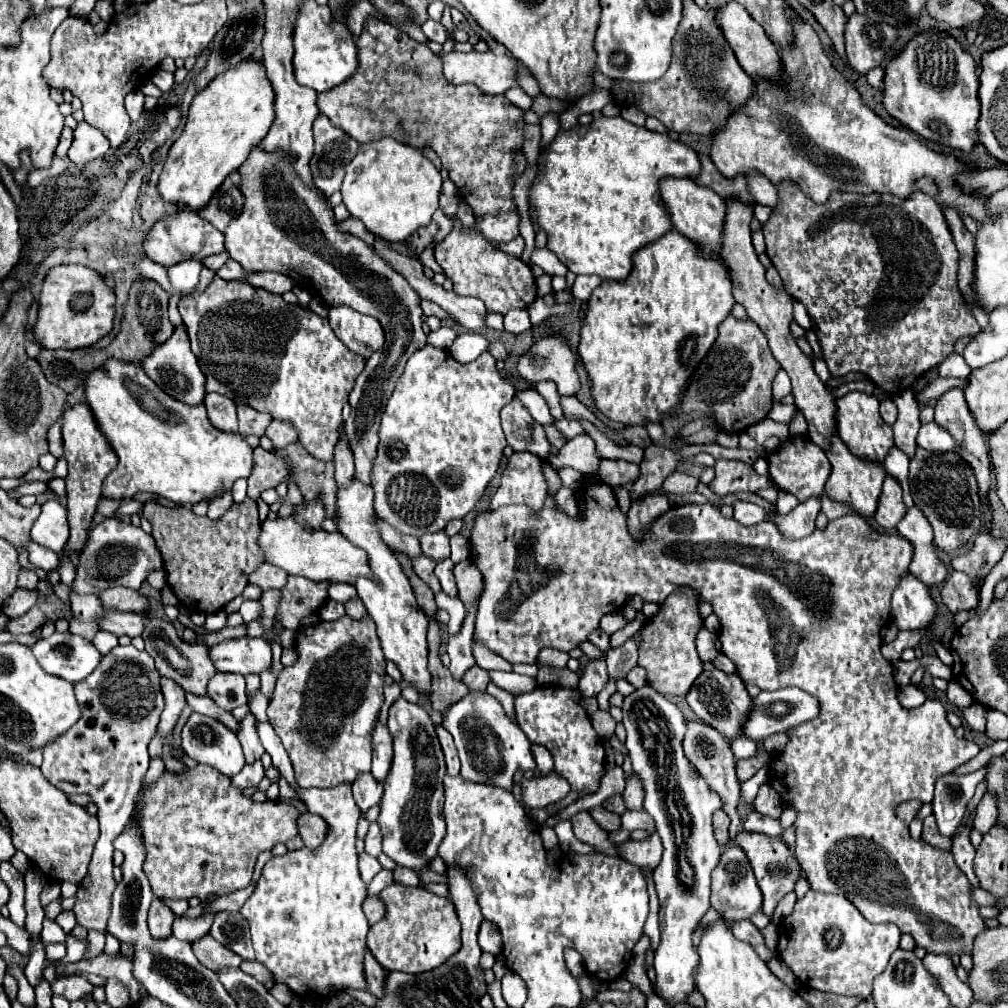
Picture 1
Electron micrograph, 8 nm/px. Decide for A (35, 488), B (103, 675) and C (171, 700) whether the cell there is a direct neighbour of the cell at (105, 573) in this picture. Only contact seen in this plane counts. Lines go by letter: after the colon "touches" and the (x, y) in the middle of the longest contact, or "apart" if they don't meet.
A: apart
B: apart
C: apart

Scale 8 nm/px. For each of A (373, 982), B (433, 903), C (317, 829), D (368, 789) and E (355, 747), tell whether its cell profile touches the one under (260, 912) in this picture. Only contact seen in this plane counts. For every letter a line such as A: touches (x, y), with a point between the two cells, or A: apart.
A: touches (363, 969)
B: touches (366, 936)
C: touches (326, 831)
D: touches (354, 798)
E: touches (293, 768)

